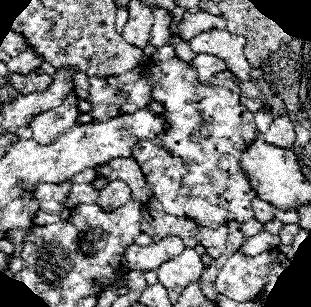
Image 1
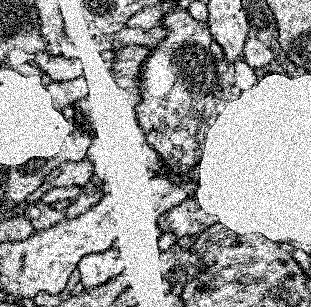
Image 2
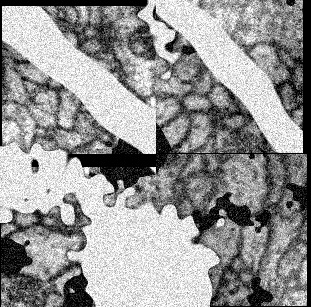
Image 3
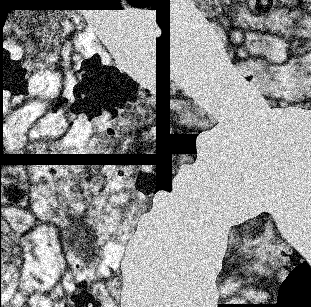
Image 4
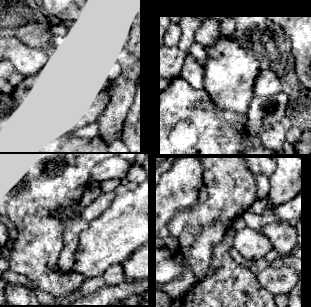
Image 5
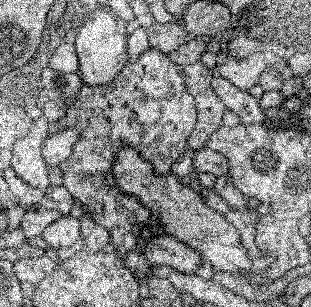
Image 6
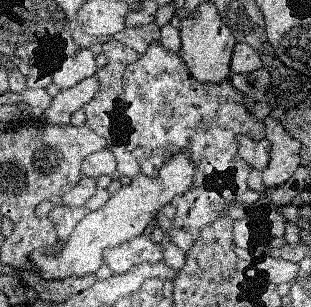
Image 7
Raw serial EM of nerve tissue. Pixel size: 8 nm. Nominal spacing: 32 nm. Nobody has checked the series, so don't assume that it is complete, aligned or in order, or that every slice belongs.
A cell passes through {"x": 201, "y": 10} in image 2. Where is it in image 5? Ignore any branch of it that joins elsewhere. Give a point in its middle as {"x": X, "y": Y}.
{"x": 194, "y": 72}

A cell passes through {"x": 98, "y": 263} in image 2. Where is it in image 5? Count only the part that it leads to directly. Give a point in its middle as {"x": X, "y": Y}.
{"x": 160, "y": 265}

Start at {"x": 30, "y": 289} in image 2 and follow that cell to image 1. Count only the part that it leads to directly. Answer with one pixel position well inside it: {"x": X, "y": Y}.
{"x": 22, "y": 166}

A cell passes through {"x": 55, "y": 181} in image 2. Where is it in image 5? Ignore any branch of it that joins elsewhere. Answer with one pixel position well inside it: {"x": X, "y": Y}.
{"x": 113, "y": 168}

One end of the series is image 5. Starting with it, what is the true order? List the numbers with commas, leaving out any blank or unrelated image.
5, 6, 7, 1, 3, 4, 2

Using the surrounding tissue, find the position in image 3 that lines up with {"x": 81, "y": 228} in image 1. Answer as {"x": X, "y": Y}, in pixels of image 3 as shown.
{"x": 156, "y": 191}

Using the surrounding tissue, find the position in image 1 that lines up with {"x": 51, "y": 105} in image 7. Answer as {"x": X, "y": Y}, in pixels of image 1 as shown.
{"x": 137, "y": 268}

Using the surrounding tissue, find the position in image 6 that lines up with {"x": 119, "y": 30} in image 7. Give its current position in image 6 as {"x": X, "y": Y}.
{"x": 191, "y": 30}

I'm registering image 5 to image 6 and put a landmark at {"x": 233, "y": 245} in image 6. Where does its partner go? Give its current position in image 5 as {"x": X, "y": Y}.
{"x": 84, "y": 250}

